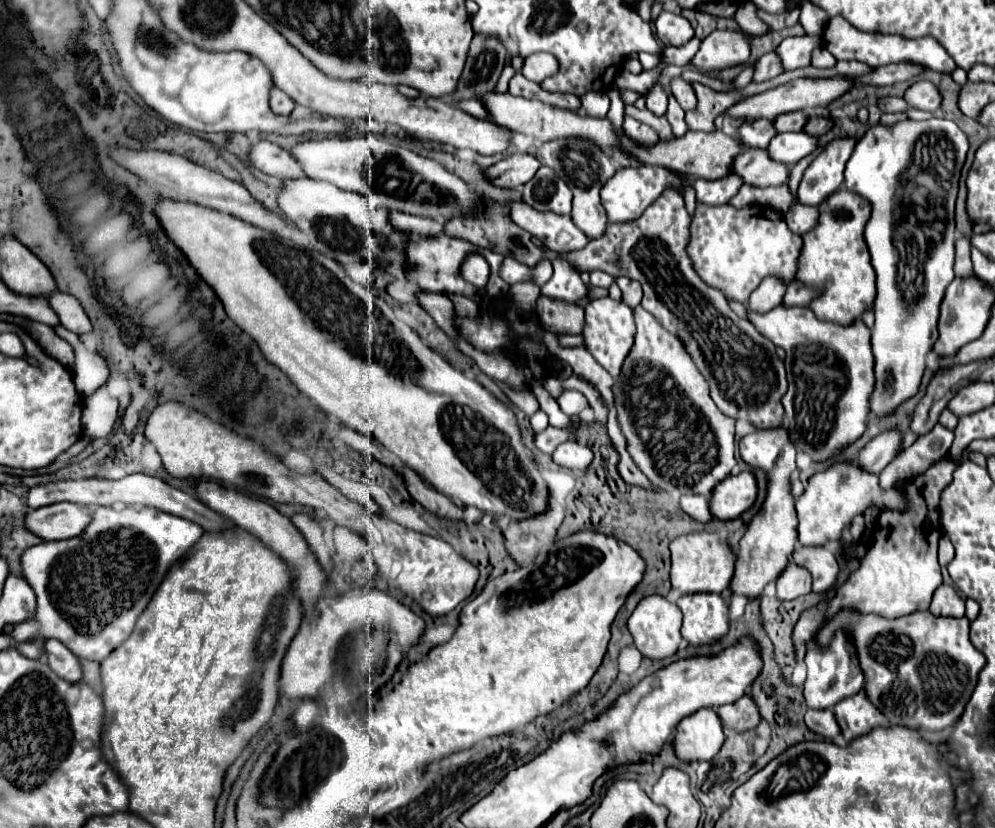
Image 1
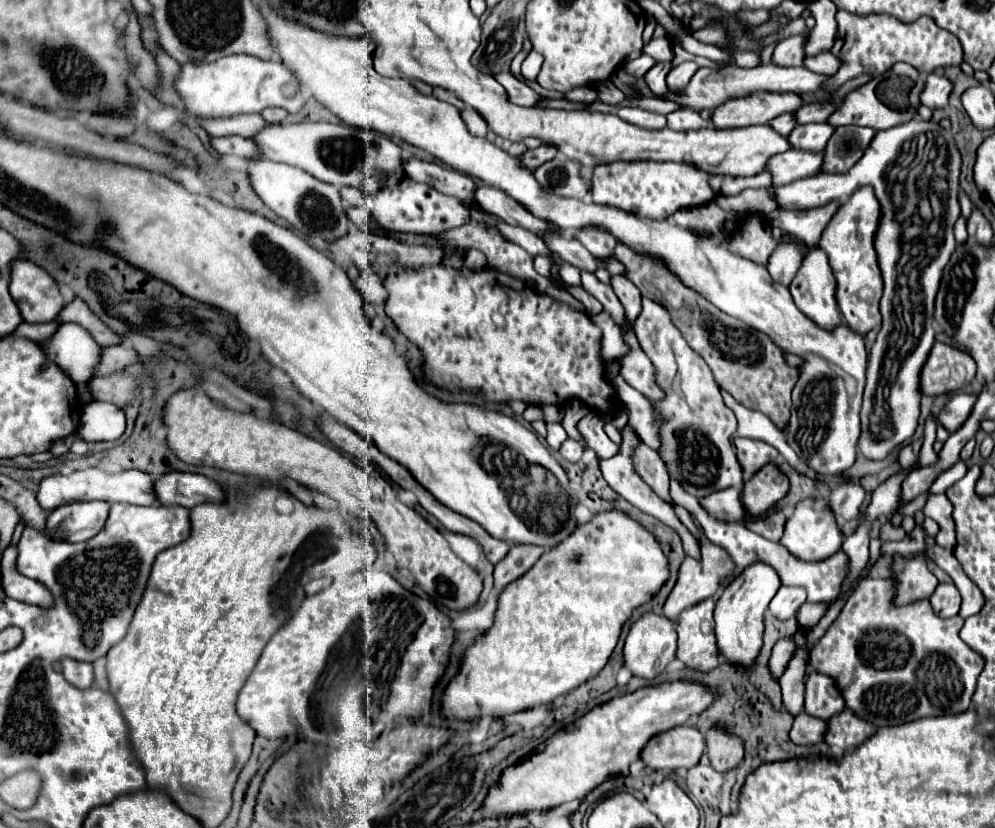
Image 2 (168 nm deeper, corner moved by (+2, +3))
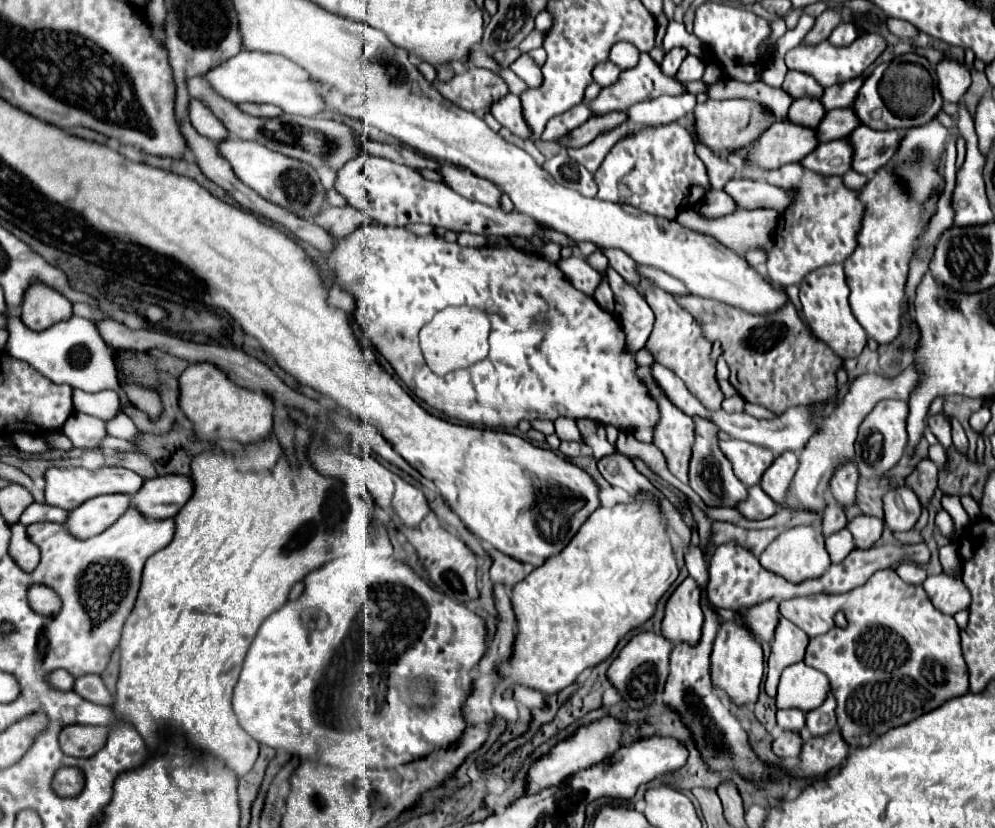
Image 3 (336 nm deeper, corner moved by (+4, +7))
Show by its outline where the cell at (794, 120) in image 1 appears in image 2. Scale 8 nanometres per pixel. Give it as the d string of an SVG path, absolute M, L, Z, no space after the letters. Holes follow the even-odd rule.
M811 102L811 104L803 104L797 110L797 120L799 124L809 124L809 122L827 122L827 118L837 110L835 102Z

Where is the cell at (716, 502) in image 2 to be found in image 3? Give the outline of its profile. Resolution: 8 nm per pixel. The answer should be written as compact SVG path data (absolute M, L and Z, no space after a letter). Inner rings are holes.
M751 486L747 490L747 500L741 500L735 508L747 520L763 520L775 512L775 502L769 496L765 496L765 492L759 486Z

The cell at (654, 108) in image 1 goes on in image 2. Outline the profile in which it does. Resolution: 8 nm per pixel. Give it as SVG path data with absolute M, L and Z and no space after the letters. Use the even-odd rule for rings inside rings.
M655 64L647 74L645 74L645 80L649 80L649 88L653 88L653 92L657 94L665 94L667 92L667 74L673 66L671 64Z

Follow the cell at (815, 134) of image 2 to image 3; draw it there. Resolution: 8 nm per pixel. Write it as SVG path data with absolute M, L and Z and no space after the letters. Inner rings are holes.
M841 108L841 110L831 110L827 112L827 116L823 116L823 120L819 122L819 126L815 128L817 140L819 142L827 142L827 140L839 140L849 136L857 126L859 126L859 118L853 114L851 108Z

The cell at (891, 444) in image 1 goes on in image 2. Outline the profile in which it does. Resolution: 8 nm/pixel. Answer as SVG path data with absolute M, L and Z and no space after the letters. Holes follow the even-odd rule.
M857 482L841 484L831 490L829 496L829 508L835 514L837 520L853 520L859 516L859 508L863 504L863 488Z

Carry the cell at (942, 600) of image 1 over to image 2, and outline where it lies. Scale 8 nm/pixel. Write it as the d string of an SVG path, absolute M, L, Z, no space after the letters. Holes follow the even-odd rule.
M939 584L931 594L931 606L941 618L957 616L961 608L961 594L955 584Z

